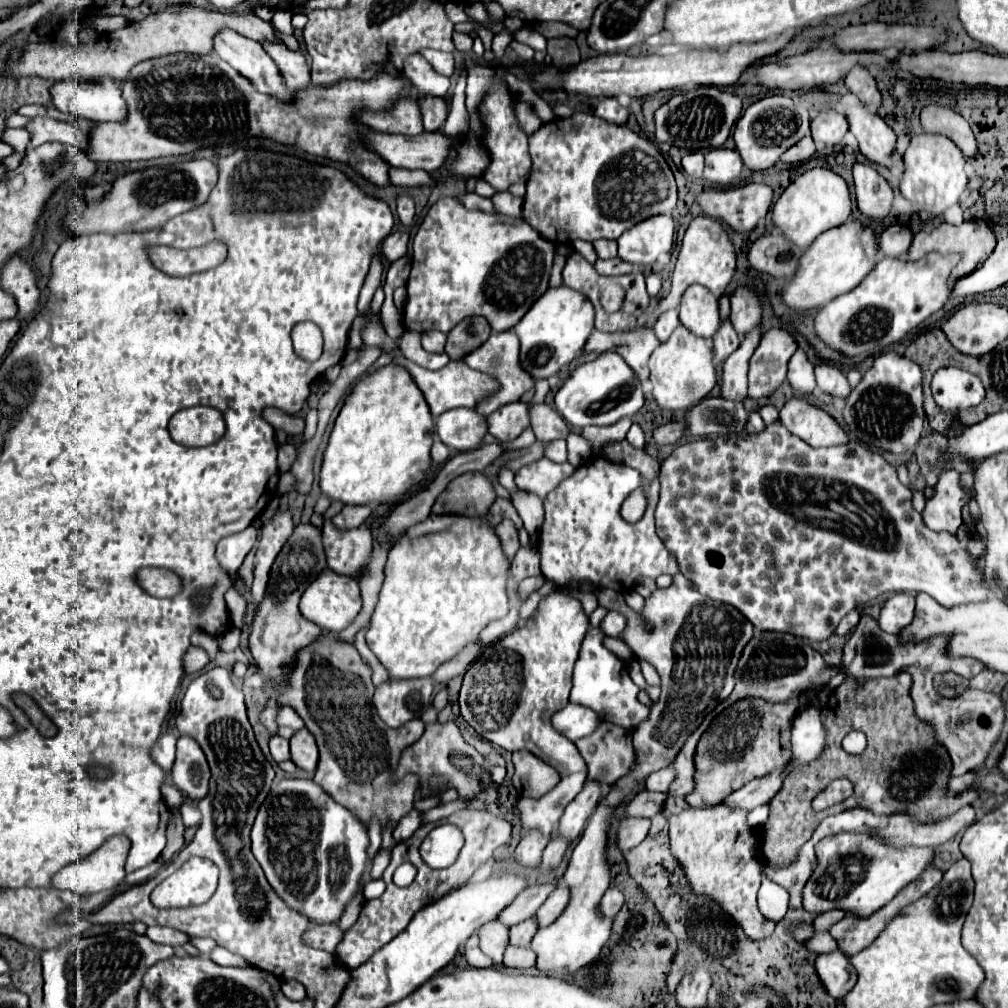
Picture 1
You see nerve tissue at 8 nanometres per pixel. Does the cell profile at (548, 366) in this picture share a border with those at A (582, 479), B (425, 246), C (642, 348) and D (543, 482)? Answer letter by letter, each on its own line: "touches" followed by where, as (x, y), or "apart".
A: apart
B: touches (530, 308)
C: touches (586, 340)
D: apart

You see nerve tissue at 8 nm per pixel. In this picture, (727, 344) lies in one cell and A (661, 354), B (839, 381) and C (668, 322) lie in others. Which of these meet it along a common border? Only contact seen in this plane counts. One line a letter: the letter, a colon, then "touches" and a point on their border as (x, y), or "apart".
A: touches (712, 354)
B: apart
C: apart

